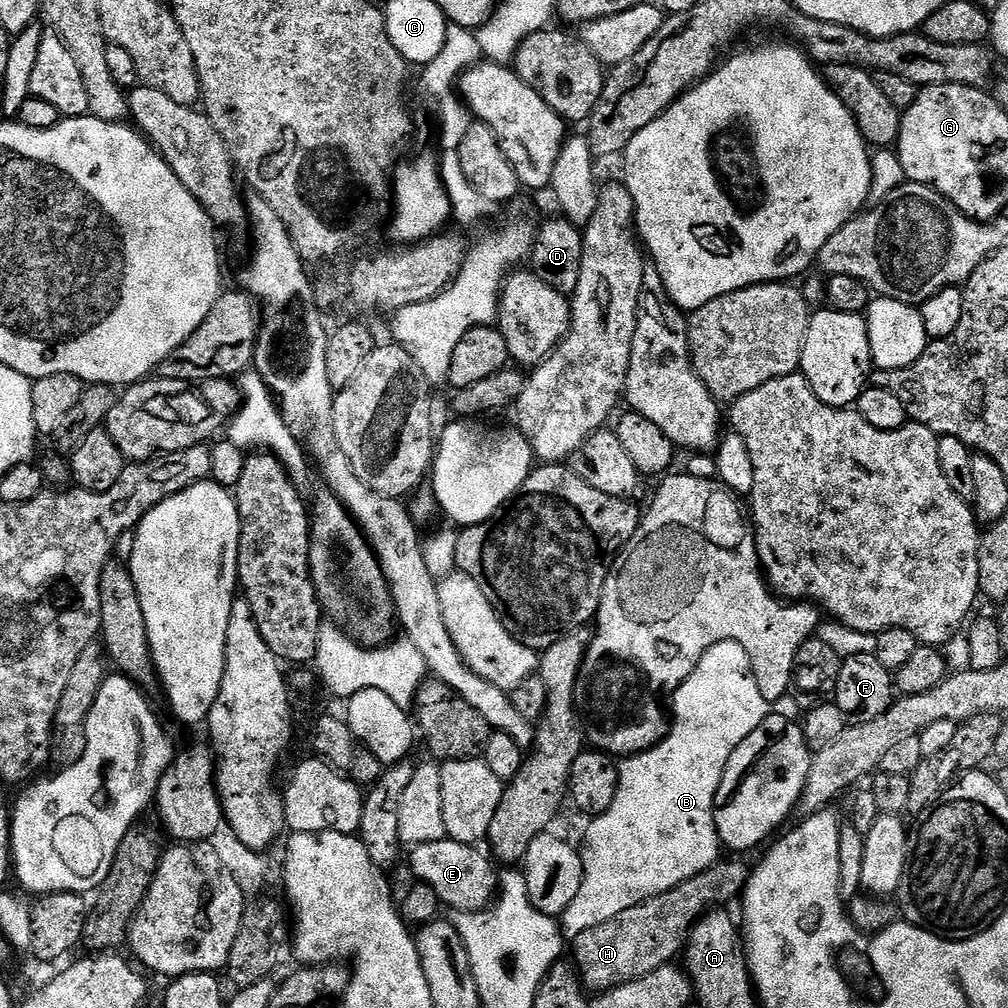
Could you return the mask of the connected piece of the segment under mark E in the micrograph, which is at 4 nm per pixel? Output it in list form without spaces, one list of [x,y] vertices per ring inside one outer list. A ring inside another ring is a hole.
[[[445,838],[438,842],[415,845],[409,851],[412,853],[408,856],[408,864],[416,875],[415,879],[428,886],[430,890],[434,890],[434,894],[438,894],[441,905],[445,909],[452,908],[453,913],[481,912],[497,895],[498,868],[479,850],[479,847]]]

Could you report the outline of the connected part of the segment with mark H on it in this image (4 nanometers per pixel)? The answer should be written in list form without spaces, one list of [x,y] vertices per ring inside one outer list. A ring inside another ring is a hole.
[[[717,862],[694,878],[682,882],[674,890],[650,898],[622,914],[614,914],[602,926],[594,926],[575,937],[570,956],[585,989],[599,994],[631,980],[642,978],[664,964],[673,963],[685,949],[688,933],[697,920],[709,910],[728,906],[743,893],[750,875],[749,865]]]

